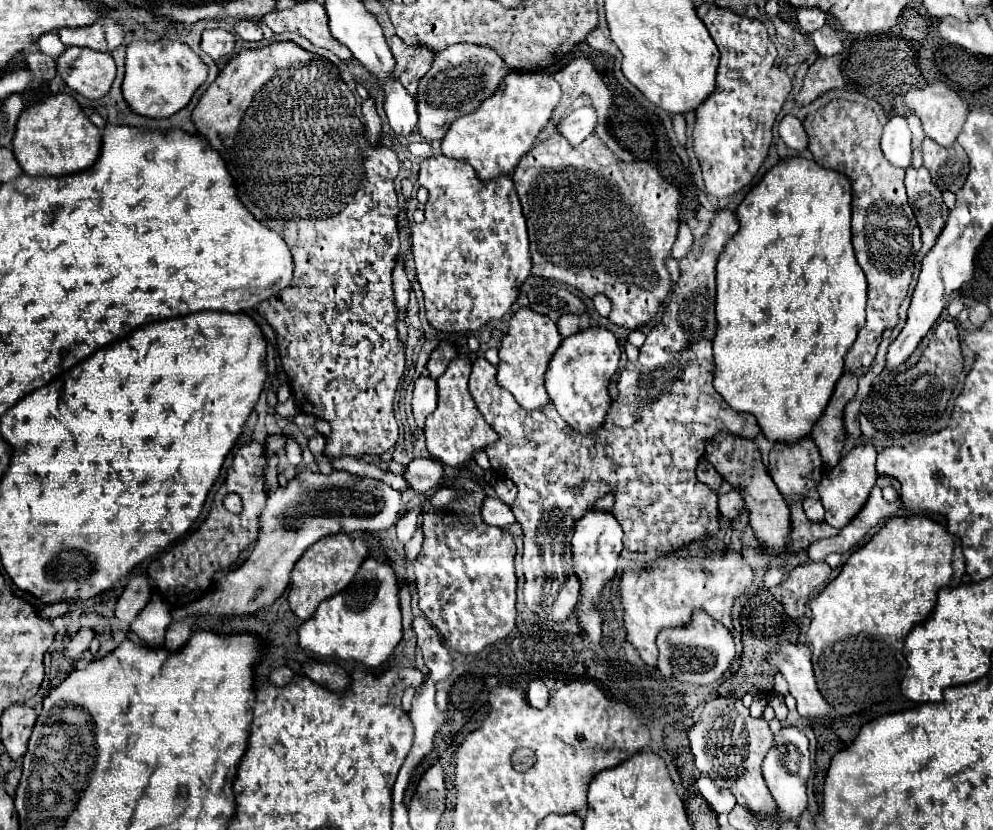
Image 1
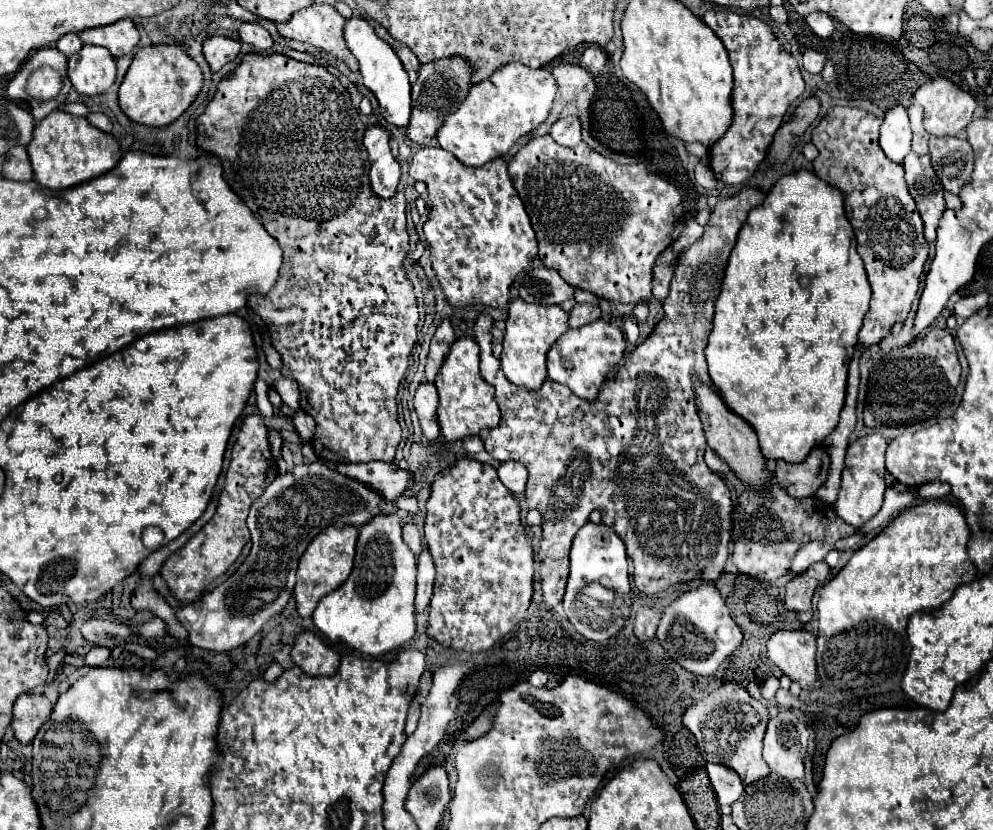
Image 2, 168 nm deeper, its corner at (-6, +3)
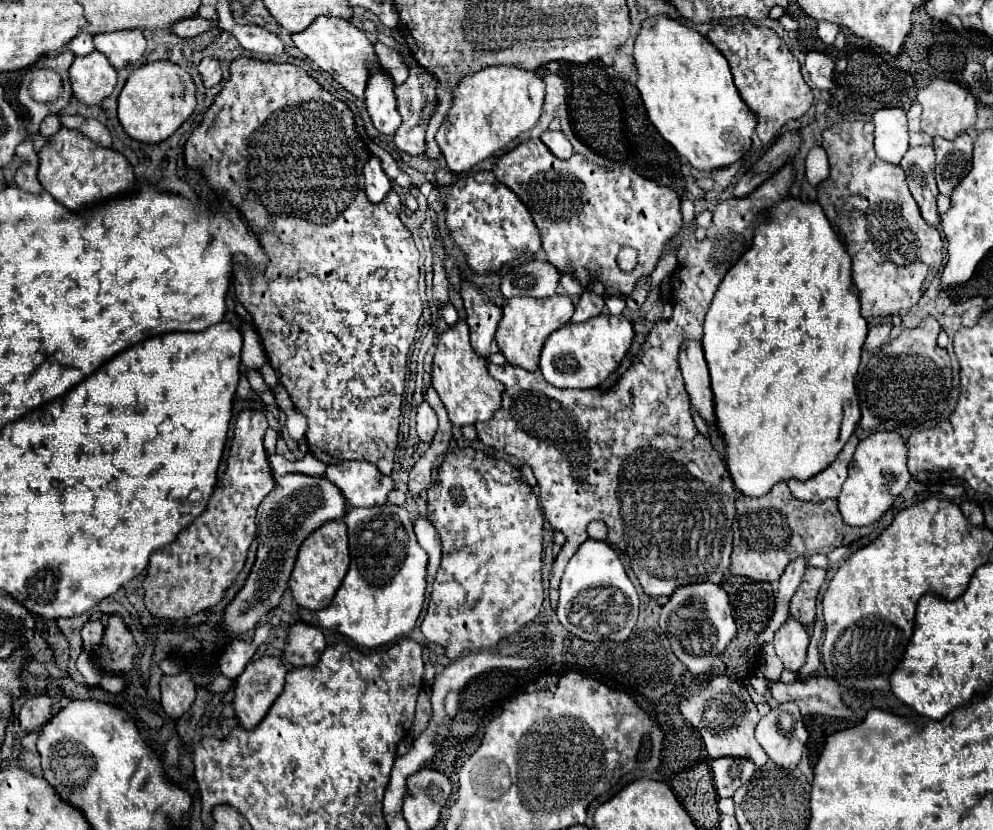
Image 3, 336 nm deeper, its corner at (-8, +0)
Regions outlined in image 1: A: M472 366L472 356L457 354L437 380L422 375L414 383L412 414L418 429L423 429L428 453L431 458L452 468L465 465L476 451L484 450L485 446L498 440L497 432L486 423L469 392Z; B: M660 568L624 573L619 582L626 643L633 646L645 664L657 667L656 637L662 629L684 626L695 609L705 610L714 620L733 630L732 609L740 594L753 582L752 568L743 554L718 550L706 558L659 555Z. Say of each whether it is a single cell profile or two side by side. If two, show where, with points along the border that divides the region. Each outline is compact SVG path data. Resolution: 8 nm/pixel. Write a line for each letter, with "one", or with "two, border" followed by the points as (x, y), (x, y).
A: two, border (435, 380), (437, 401), (433, 410), (425, 418), (423, 429)
B: one

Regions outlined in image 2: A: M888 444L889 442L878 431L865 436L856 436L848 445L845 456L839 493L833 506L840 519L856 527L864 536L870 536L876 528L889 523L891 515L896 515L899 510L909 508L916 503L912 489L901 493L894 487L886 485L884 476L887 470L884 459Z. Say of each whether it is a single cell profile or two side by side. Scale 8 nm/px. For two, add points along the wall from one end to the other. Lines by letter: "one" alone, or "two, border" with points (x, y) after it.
A: two, border (887, 487), (884, 490), (881, 506), (874, 516), (859, 529)

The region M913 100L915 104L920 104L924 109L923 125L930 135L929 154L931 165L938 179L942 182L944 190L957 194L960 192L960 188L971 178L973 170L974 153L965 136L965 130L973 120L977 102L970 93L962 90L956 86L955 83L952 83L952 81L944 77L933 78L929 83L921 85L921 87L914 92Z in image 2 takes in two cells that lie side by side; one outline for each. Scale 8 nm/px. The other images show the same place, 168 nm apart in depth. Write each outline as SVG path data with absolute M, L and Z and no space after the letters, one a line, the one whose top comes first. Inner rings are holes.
M944 77L933 78L929 83L921 85L914 92L913 100L915 104L920 104L924 109L924 128L930 136L936 137L965 136L966 127L972 122L974 110L977 108L977 102L970 93Z
M930 136L931 165L944 190L957 194L971 178L974 153L966 136Z

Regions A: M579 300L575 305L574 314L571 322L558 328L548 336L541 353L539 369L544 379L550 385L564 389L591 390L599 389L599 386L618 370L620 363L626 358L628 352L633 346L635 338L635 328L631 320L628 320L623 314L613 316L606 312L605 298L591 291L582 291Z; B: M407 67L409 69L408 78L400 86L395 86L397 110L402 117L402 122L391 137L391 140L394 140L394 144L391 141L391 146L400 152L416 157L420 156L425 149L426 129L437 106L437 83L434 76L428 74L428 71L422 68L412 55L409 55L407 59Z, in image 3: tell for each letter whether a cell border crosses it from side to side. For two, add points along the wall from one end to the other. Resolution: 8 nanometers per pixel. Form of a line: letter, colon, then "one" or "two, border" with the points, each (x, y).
A: two, border (605, 312), (593, 315), (584, 321), (571, 321)
B: one

